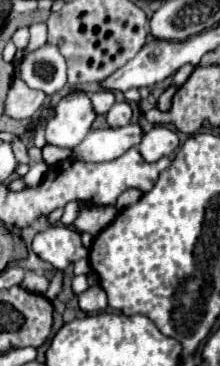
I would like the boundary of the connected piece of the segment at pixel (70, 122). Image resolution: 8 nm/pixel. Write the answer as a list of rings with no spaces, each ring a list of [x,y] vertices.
[[[70,93],[56,105],[56,117],[46,125],[46,143],[74,149],[86,137],[96,115],[86,93]]]

